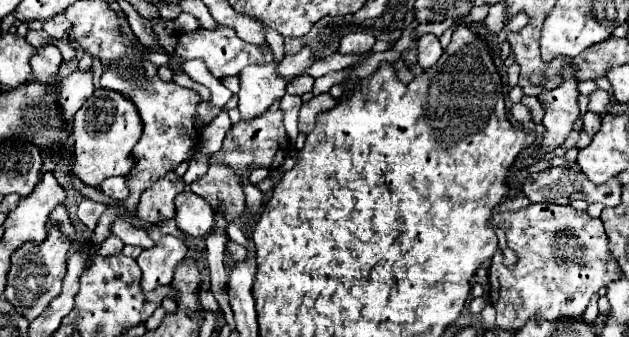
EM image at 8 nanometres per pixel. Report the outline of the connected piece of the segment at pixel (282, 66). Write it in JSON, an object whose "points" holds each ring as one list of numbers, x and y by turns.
{"points":[[302,48,298,54,284,56,284,60,278,62,276,72,278,72,278,76,282,76,282,78,288,80,288,78,294,78,294,76,302,74,302,72,308,70,312,64,314,64,312,52,308,52,306,48]]}

